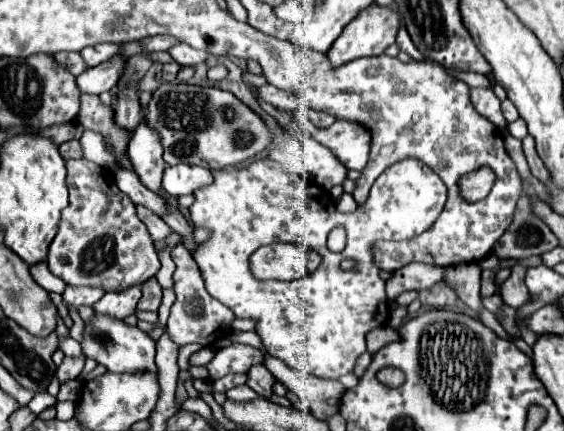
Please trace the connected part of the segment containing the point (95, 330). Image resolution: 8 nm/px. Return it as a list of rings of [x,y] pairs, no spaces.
[[[93,315],[85,323],[81,349],[85,357],[95,359],[113,373],[133,373],[133,371],[155,371],[155,341],[143,333],[139,327],[127,325],[125,321],[111,319],[105,315]]]

